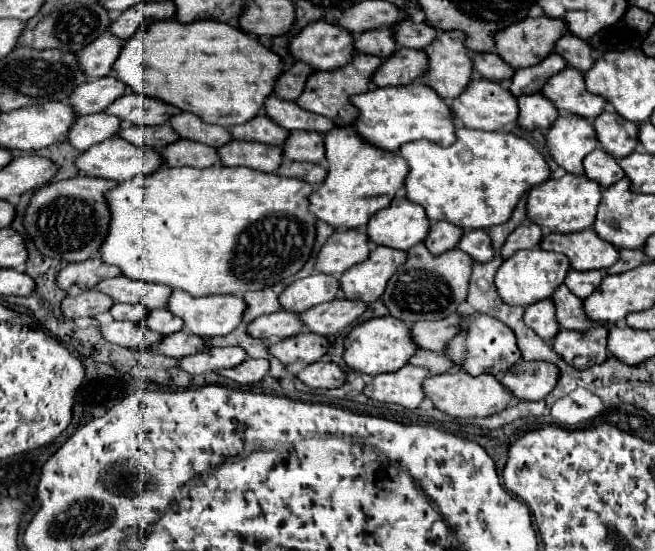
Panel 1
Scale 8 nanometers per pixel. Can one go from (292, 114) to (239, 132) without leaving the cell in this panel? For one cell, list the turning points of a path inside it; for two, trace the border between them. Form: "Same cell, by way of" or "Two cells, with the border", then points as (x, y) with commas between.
Two cells, with the border (264, 113), (266, 115), (269, 115), (275, 122), (277, 122), (277, 124), (279, 124), (279, 126), (283, 126), (283, 128), (286, 128), (290, 131)

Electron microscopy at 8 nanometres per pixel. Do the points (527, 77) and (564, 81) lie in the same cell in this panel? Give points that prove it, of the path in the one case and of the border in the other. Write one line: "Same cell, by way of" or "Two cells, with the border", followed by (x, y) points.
Two cells, with the border (541, 92), (549, 78), (557, 75), (561, 70), (568, 68), (568, 66)

